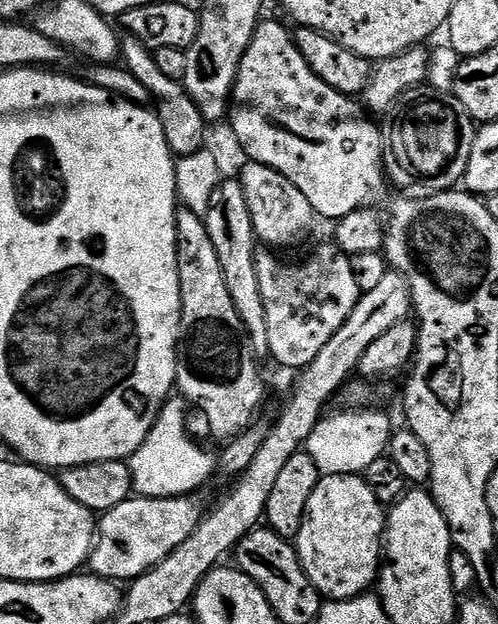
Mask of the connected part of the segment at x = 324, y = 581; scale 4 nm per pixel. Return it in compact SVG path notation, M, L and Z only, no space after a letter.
M331 475L322 477L311 491L311 503L303 527L295 539L295 548L307 579L311 579L322 598L350 601L370 592L383 564L383 538L387 524L386 510L367 487L364 476Z

